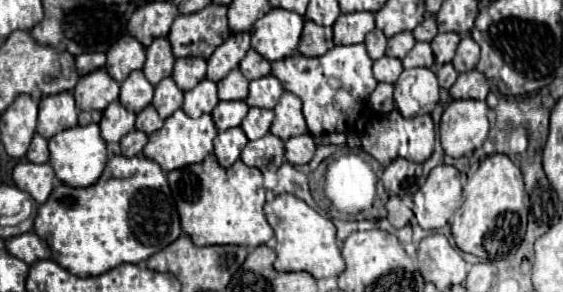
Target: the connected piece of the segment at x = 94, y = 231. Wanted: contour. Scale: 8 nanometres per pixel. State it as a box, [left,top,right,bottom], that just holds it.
[34,156,182,276]

